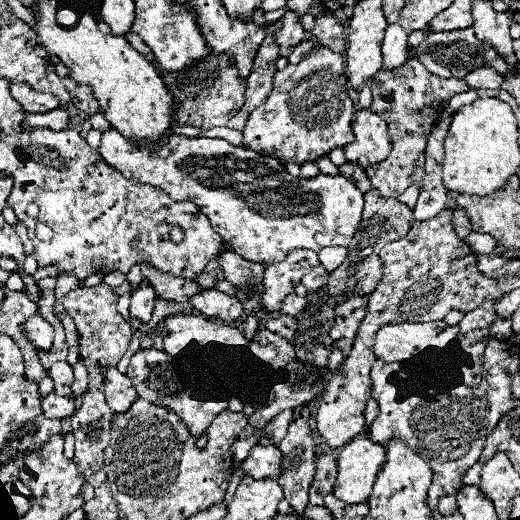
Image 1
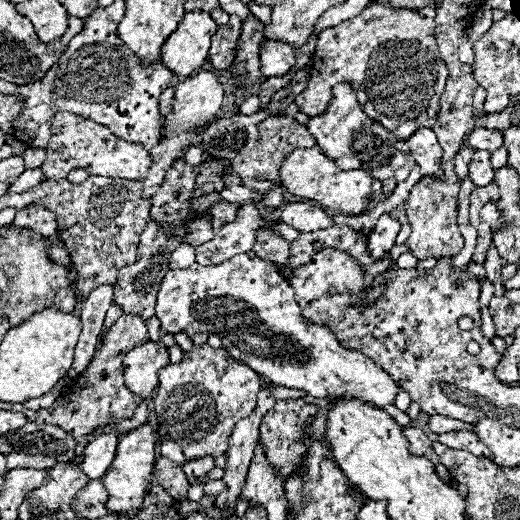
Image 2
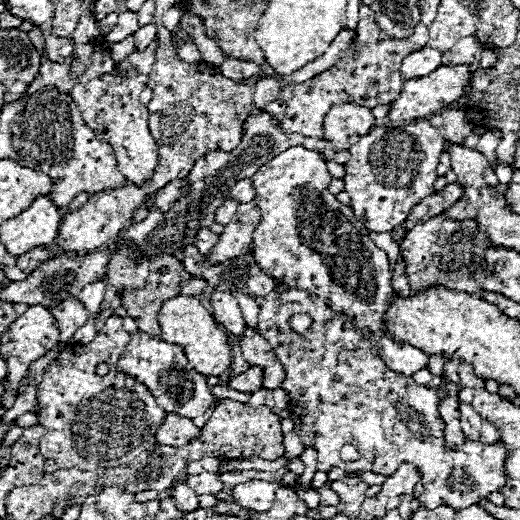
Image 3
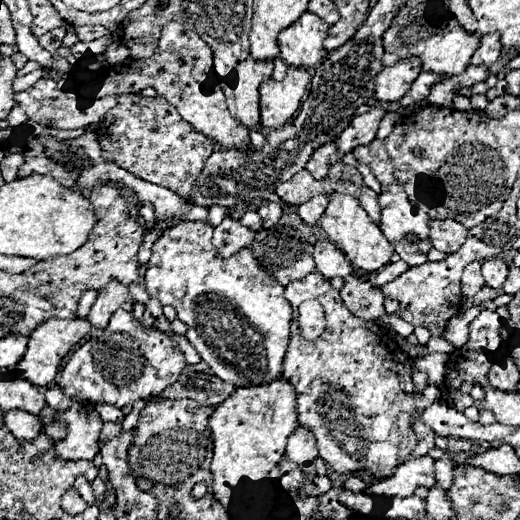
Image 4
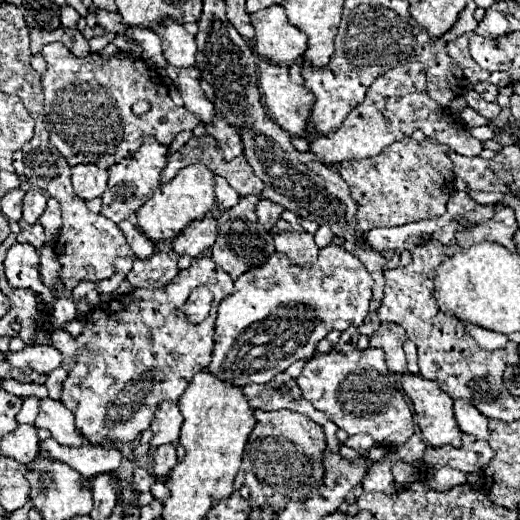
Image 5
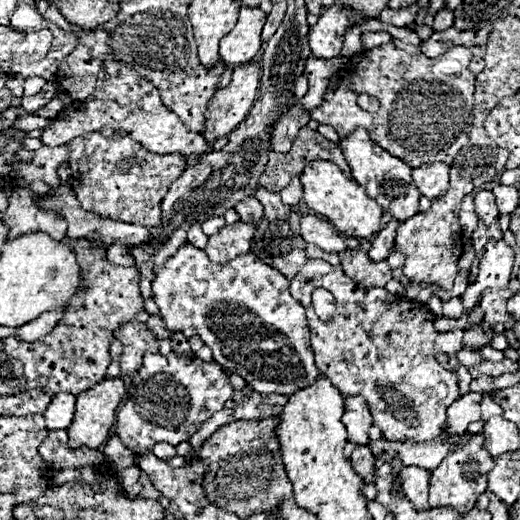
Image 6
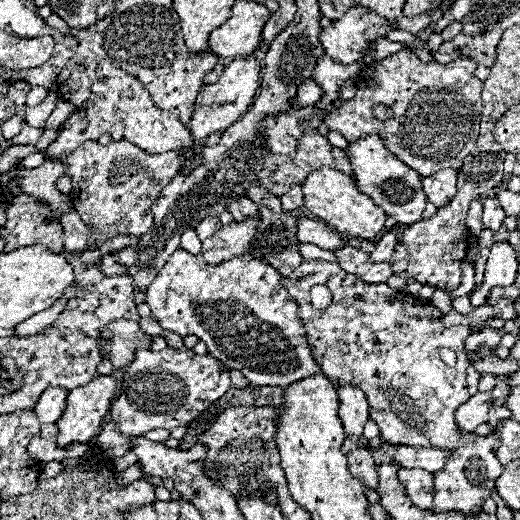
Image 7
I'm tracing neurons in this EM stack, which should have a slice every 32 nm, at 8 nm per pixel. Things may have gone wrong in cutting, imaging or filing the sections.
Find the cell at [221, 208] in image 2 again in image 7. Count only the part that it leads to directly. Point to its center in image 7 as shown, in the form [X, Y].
[241, 208]

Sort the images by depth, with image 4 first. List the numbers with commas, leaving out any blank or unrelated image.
4, 5, 6, 7, 3, 1, 2

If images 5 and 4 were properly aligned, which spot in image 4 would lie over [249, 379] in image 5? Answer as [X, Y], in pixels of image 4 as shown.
[234, 380]

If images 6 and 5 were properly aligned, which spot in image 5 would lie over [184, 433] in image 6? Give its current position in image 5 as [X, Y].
[341, 421]

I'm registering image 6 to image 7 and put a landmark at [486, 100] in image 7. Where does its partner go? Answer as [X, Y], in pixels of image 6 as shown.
[479, 93]

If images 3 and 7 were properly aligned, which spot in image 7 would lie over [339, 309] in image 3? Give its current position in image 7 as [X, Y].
[304, 335]

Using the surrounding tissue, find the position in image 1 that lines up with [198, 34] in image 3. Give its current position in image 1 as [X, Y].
[504, 250]

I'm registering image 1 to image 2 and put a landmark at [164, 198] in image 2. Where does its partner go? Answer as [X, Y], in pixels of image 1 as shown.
[357, 313]

